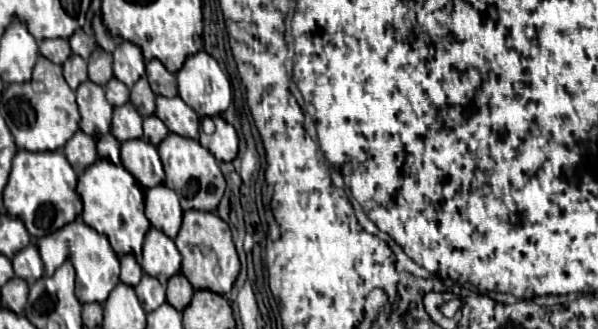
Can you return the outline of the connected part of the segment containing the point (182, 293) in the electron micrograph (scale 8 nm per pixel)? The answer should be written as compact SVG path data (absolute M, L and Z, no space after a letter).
M175 274L171 280L169 280L169 284L167 284L167 302L175 308L175 310L179 310L179 312L183 312L185 308L187 308L187 304L191 302L191 298L193 298L193 286L187 282L187 278L183 278L183 274Z

